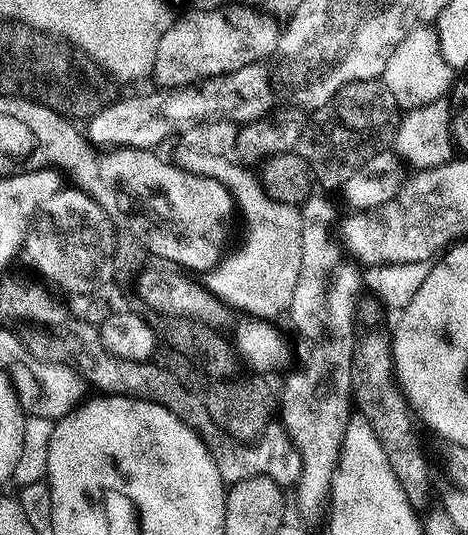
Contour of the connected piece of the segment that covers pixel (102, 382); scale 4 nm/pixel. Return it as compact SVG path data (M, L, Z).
M82 323L78 327L78 339L65 339L58 329L34 329L30 339L25 340L28 348L38 359L45 359L51 363L65 363L74 368L95 392L108 395L127 395L130 399L152 401L156 405L164 405L184 425L188 425L204 441L208 453L212 453L212 461L216 461L216 469L220 469L220 477L227 485L254 478L257 475L267 475L279 485L297 484L302 476L302 462L300 453L287 442L288 436L281 422L272 421L263 433L264 443L258 447L260 459L252 459L252 448L235 441L223 433L214 424L208 413L203 396L193 390L186 390L180 381L164 368L158 368L154 361L128 361L116 357L102 344L99 332L94 331L88 324Z

